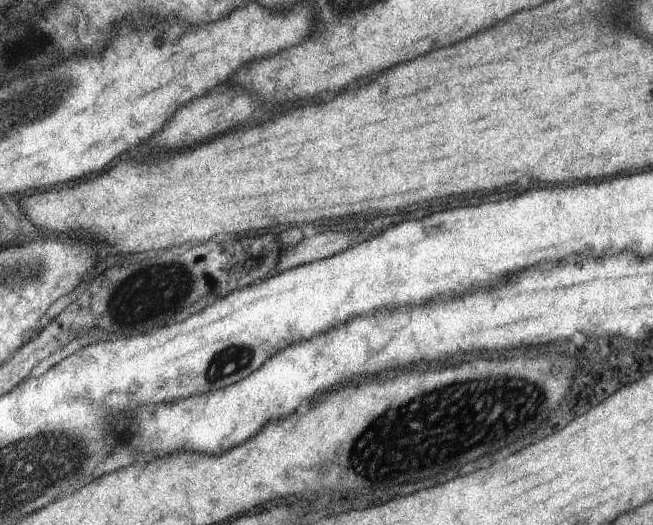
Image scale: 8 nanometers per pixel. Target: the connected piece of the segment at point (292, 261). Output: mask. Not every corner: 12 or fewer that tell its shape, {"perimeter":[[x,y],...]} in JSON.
{"perimeter":[[322,232],[286,248],[277,273],[328,258],[353,245],[358,232]]}

